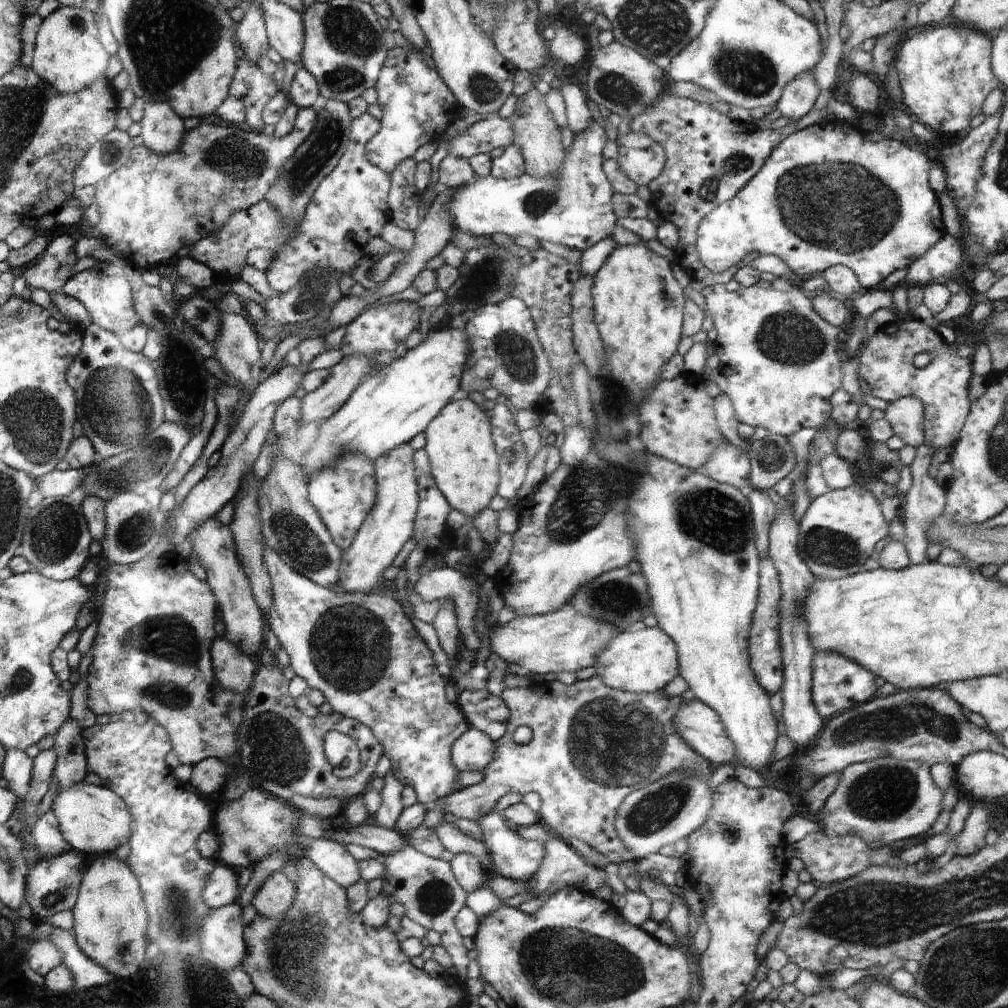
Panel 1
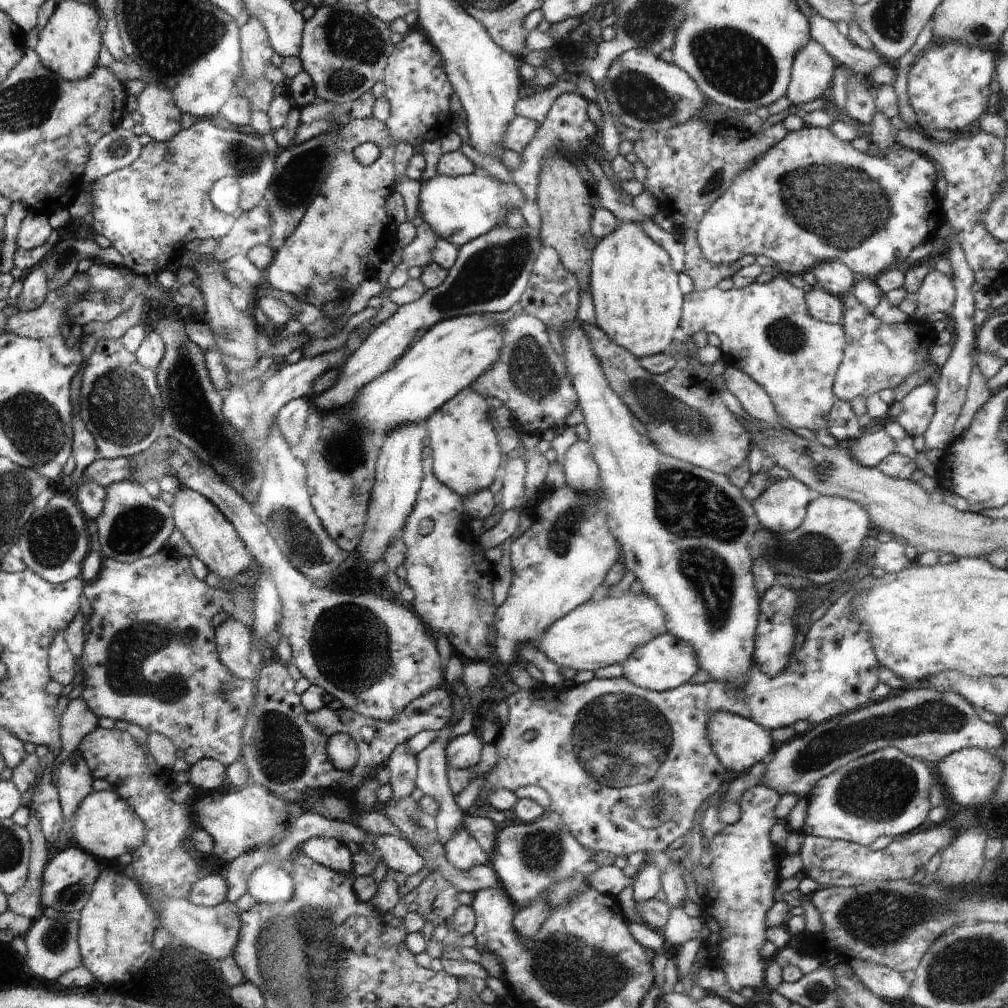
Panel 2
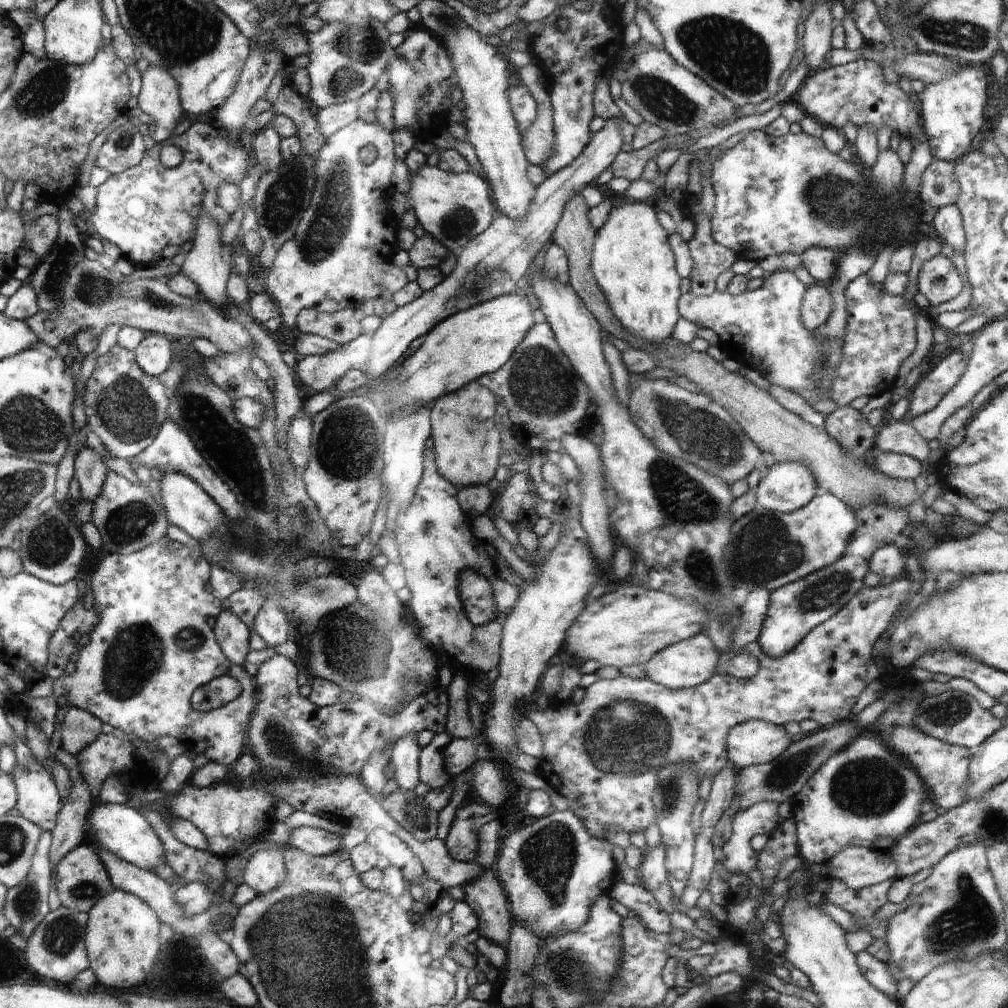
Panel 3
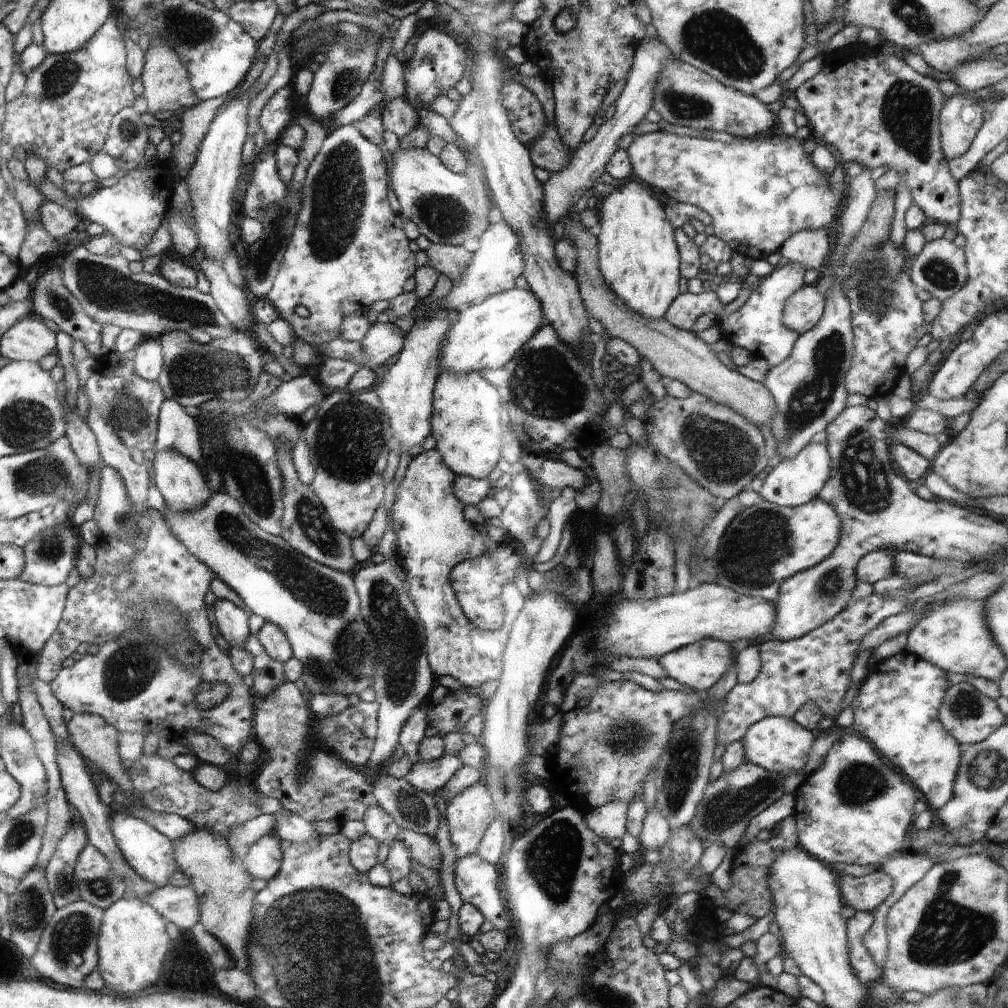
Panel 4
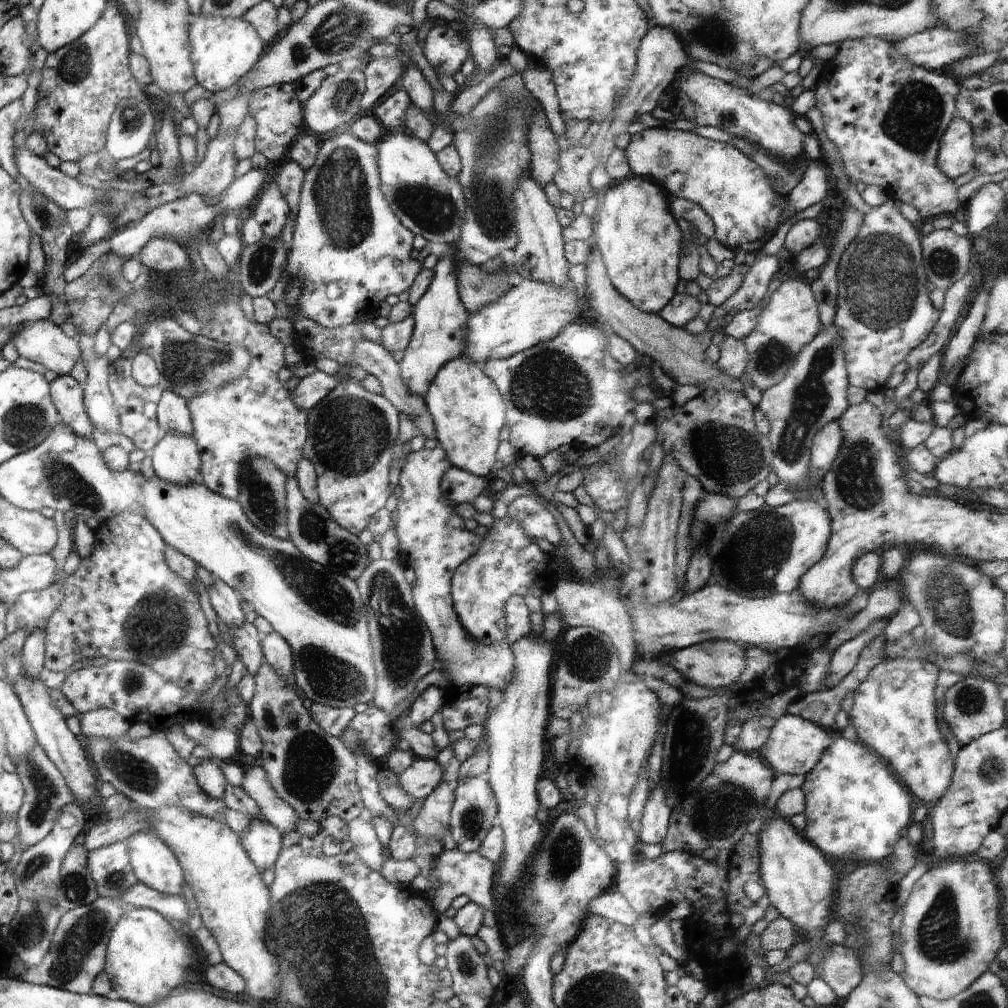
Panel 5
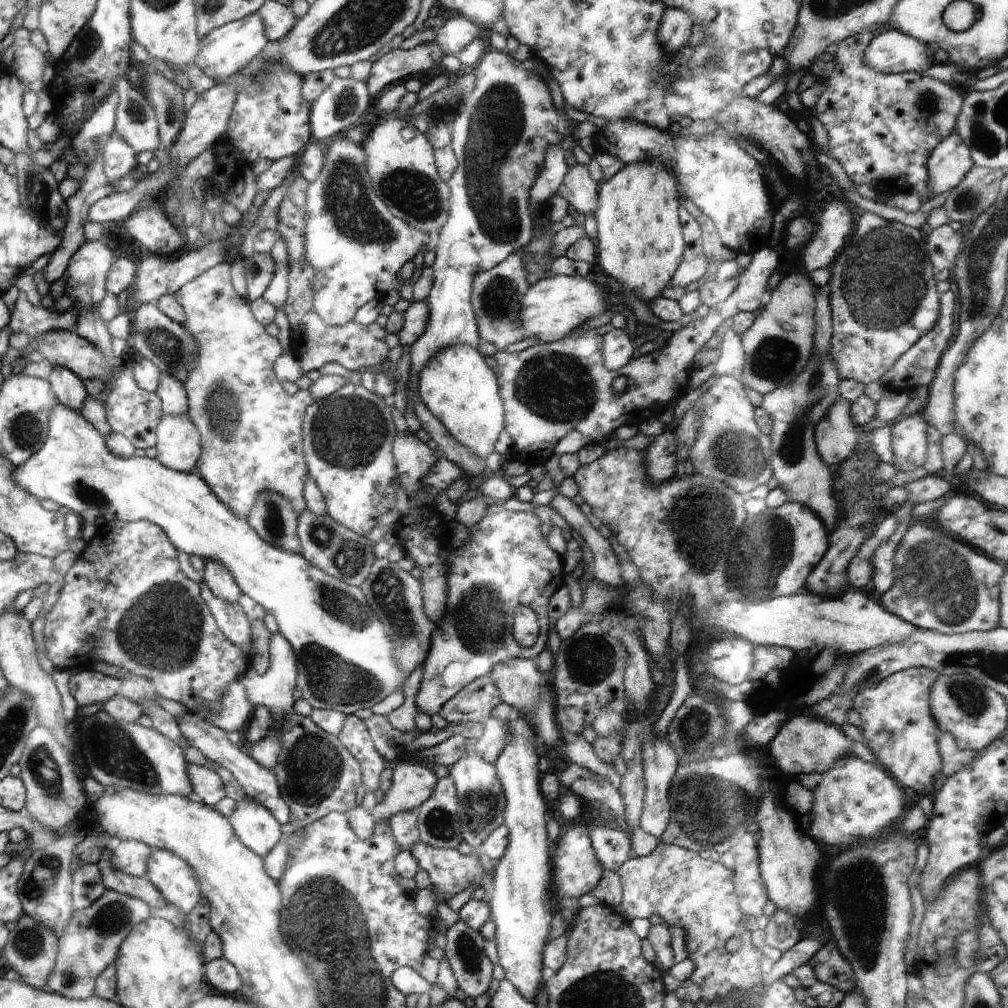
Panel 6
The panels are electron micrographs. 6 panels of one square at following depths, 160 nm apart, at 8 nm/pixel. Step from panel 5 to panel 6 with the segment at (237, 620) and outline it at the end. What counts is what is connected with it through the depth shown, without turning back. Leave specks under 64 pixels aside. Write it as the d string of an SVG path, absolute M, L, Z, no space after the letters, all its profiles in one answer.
M205 560L202 578L216 598L224 600L226 604L239 604L240 596L243 593L224 566L212 560Z

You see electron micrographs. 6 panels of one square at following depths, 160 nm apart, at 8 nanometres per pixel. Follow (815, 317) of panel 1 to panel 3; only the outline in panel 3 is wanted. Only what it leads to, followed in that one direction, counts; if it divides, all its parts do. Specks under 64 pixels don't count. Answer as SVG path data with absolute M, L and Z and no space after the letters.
M792 271L770 273L756 290L737 295L728 291L714 291L710 296L696 296L691 291L681 294L677 307L679 315L690 322L711 328L719 336L719 344L728 357L757 370L771 385L781 386L802 396L824 416L837 406L830 395L812 399L807 392L812 386L810 375L820 361L821 347L815 342L814 331L809 331L800 320L800 305L806 285Z

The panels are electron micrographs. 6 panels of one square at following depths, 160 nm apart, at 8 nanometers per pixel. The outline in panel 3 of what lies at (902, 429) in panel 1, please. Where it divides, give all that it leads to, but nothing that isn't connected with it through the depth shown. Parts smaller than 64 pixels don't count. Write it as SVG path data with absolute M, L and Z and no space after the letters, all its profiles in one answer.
M955 350L942 359L926 378L922 378L920 384L913 386L908 421L931 411L940 402L964 374L968 358L966 350Z

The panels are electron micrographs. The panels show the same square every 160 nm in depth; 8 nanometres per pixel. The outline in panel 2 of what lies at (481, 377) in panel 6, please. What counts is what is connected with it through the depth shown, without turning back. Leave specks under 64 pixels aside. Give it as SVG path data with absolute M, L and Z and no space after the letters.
M468 387L444 402L426 420L434 476L462 497L488 489L501 472L499 466L504 454L498 446L489 409L486 398Z

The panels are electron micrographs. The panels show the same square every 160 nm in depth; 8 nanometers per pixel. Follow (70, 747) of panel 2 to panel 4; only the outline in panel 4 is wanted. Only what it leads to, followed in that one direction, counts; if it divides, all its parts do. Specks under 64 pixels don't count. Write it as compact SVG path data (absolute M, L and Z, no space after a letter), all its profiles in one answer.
M74 713L71 720L67 723L68 740L70 744L78 749L96 768L100 768L108 774L113 783L124 790L127 795L132 791L132 781L128 778L127 772L119 757L118 730L106 722L105 718L94 713Z

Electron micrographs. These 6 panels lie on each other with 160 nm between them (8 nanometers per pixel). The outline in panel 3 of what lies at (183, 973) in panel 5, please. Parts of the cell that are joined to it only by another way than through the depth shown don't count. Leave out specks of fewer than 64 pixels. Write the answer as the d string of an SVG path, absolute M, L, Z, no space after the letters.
M114 888L89 912L85 944L98 982L108 988L132 988L140 984L160 952L160 920L141 897Z

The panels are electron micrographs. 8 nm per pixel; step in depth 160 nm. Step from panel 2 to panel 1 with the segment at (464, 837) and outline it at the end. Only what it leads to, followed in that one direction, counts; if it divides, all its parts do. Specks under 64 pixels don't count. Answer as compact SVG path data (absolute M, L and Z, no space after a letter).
M467 852L455 854L449 863L453 875L467 894L480 888L485 881L486 870L473 854Z

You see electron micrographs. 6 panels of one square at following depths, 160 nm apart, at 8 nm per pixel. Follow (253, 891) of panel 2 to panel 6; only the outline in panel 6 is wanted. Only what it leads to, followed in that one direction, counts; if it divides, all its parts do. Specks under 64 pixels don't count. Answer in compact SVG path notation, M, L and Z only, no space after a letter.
M245 796L236 804L234 814L228 818L234 832L252 852L260 857L268 855L285 837L278 820L250 796Z

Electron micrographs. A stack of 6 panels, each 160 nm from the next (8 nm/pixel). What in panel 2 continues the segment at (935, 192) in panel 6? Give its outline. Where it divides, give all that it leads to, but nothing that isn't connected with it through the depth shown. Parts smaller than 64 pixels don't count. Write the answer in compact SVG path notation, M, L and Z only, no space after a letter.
M939 43L930 45L922 56L914 63L909 72L908 98L917 116L918 128L923 132L928 129L938 129L946 132L956 132L968 126L974 120L980 119L988 110L992 99L990 82L995 74L994 55L988 50L967 47L960 43Z

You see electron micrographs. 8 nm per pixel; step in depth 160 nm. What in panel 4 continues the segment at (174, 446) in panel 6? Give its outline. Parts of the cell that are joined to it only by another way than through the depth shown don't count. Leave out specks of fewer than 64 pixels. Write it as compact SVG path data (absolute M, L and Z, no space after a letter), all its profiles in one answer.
M174 449L156 451L153 460L154 479L156 485L169 509L175 511L192 510L206 504L212 495L205 472L190 457L176 452Z

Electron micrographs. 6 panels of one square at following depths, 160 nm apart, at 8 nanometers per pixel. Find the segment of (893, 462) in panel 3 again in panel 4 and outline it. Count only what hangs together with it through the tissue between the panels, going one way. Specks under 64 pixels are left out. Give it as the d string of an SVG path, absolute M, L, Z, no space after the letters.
M895 444L890 448L896 470L908 480L920 480L930 473L931 461L905 444Z

